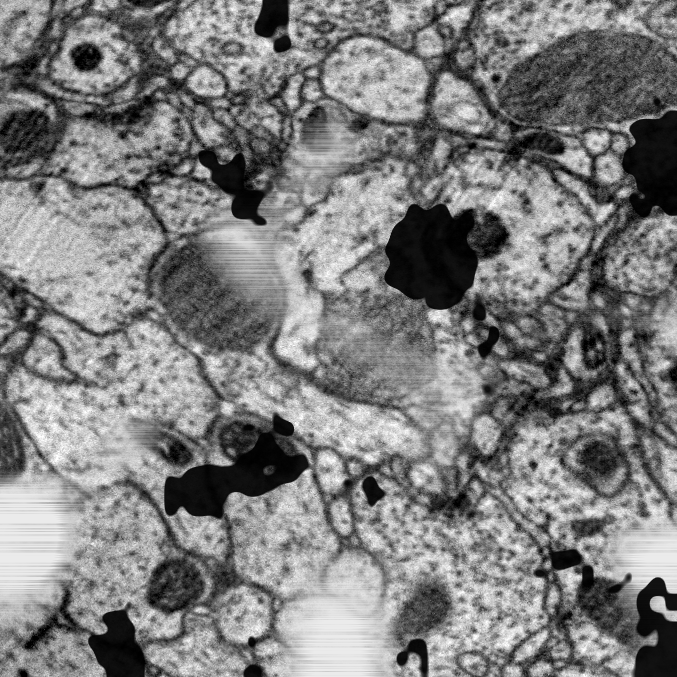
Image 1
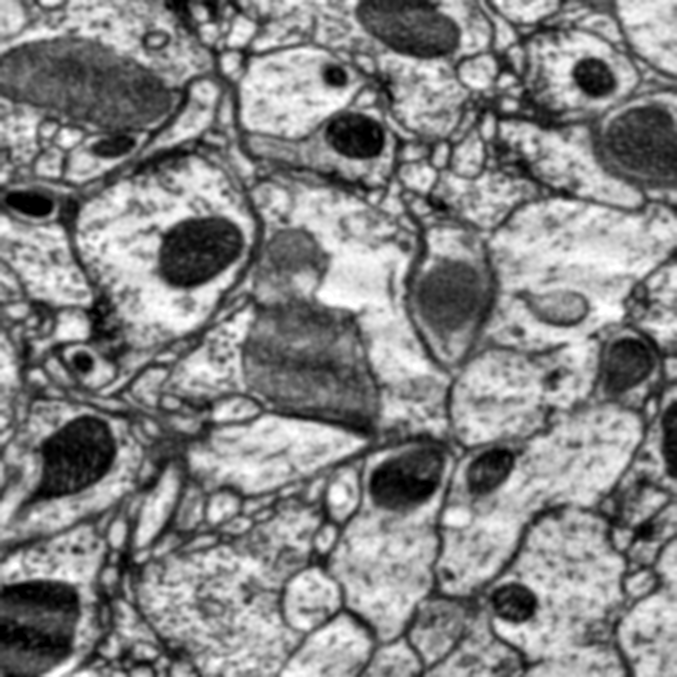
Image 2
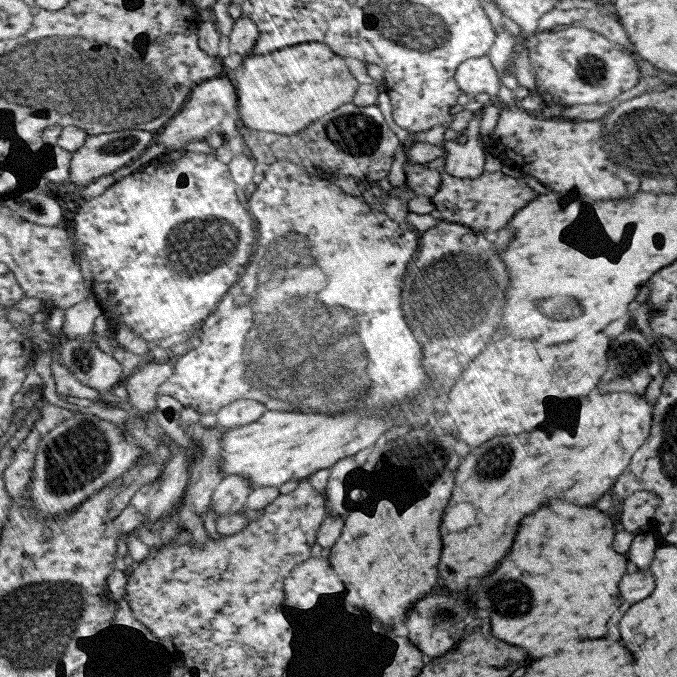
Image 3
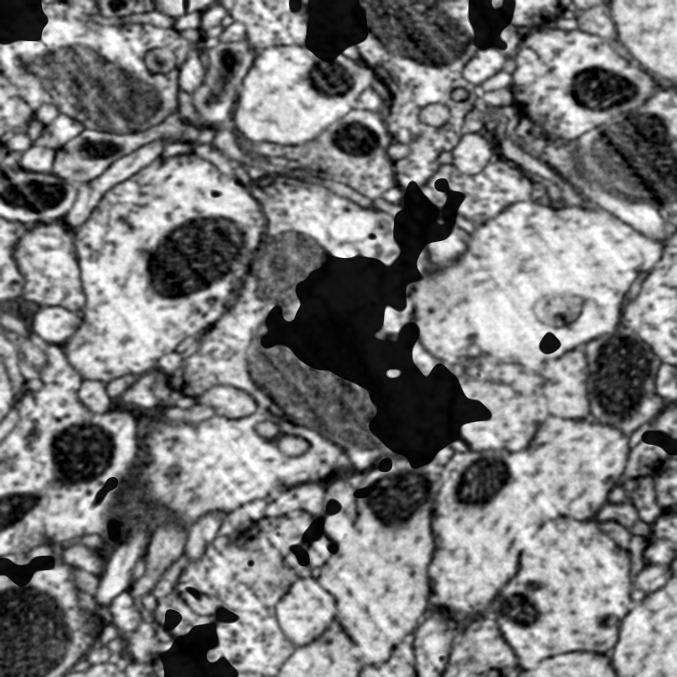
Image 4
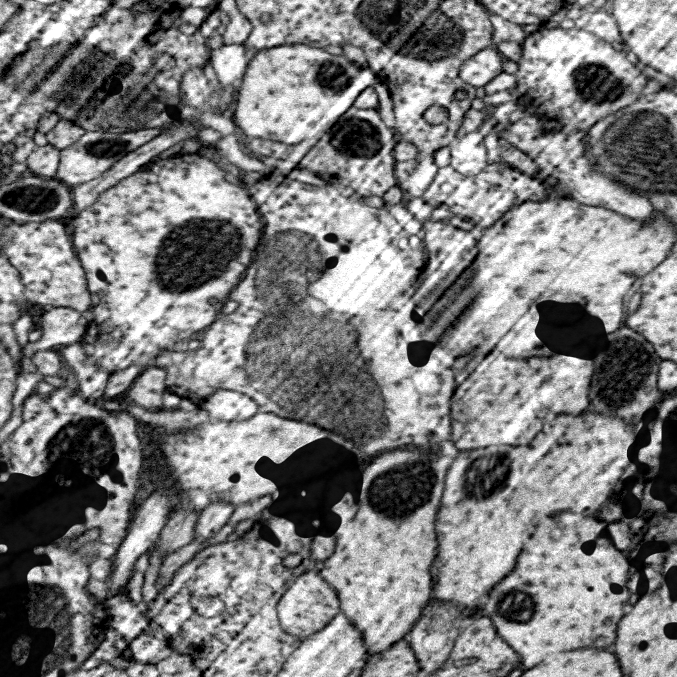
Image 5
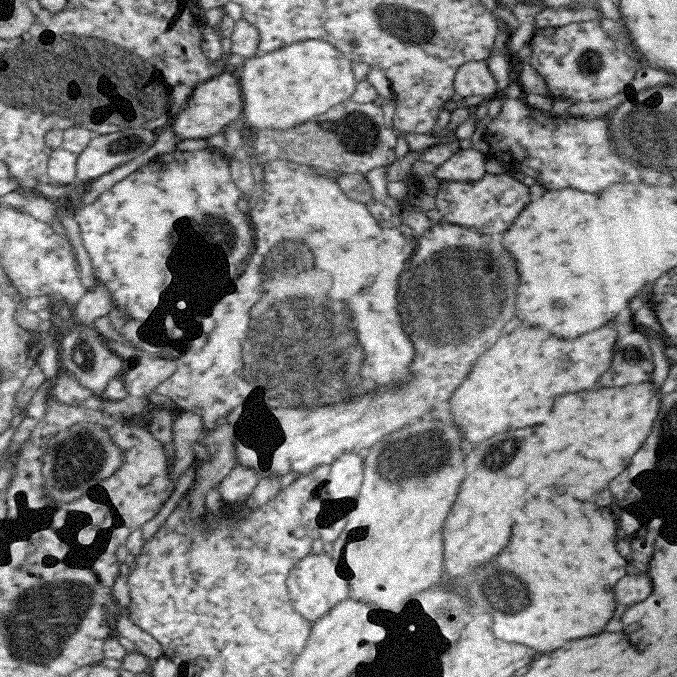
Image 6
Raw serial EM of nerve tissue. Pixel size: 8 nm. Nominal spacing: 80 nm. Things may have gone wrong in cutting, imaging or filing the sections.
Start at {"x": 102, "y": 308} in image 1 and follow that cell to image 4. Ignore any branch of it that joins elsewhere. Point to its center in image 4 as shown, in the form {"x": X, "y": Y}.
{"x": 484, "y": 303}

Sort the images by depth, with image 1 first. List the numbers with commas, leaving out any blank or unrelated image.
1, 6, 3, 2, 5, 4

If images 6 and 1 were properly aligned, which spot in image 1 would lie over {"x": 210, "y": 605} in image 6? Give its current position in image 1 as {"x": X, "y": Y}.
{"x": 466, "y": 605}

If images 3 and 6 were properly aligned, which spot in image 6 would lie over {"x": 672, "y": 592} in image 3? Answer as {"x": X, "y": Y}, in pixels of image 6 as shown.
{"x": 672, "y": 592}

